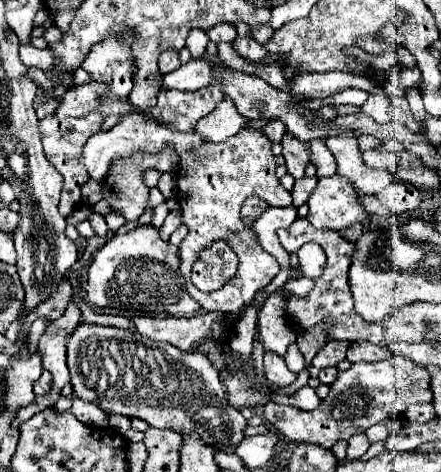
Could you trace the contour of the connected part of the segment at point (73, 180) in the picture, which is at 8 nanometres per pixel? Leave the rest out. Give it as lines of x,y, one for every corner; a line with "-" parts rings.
88,113
86,117
82,119
66,119
66,121
56,121
56,117
52,115
50,119
44,119
40,121
40,139
42,139
42,145
44,145
44,153
48,157
48,161
62,173
64,177
64,187
62,187
62,199
60,199
60,213
64,217
68,217
74,209
80,207
82,203
82,195
80,195
80,189
84,183
90,181
88,173
86,173
86,167
80,163
80,153
82,153
82,147
84,143
96,135
100,131
100,125
102,125
104,117
100,113

